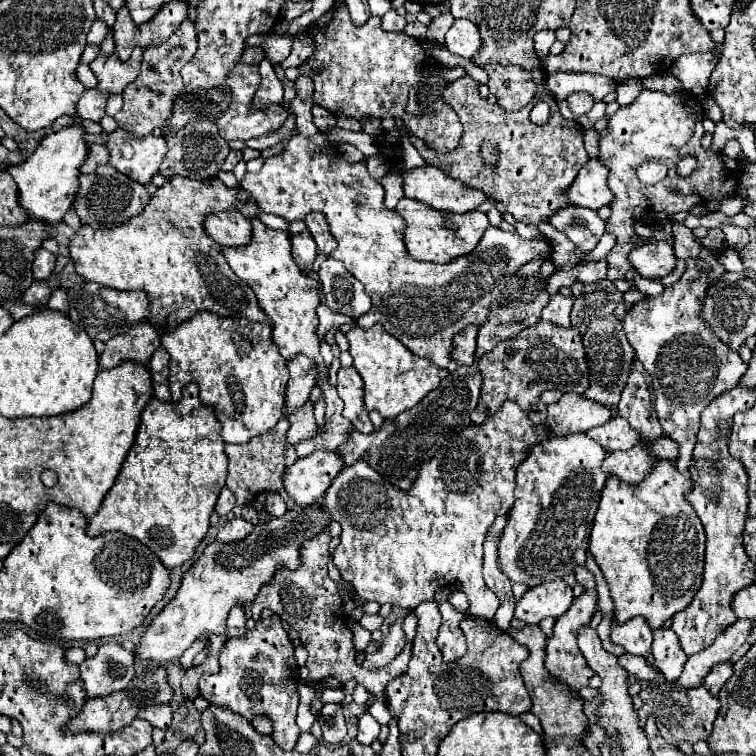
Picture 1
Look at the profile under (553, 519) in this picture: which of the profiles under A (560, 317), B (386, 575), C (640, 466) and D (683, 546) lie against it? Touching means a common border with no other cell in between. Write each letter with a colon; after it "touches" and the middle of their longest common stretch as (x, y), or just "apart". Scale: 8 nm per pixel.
A: apart
B: touches (517, 469)
C: touches (603, 465)
D: touches (595, 513)

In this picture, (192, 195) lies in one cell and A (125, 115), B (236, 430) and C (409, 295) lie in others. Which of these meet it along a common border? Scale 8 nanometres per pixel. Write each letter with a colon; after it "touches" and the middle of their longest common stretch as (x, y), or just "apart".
A: apart
B: touches (219, 316)
C: touches (255, 202)

